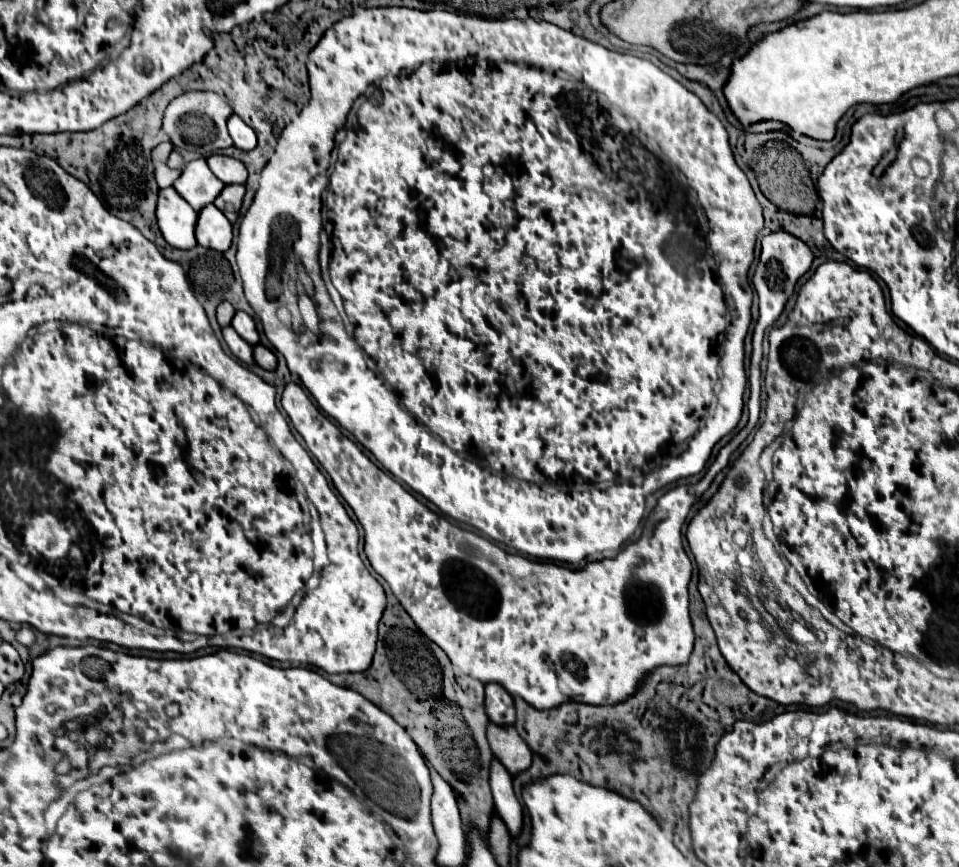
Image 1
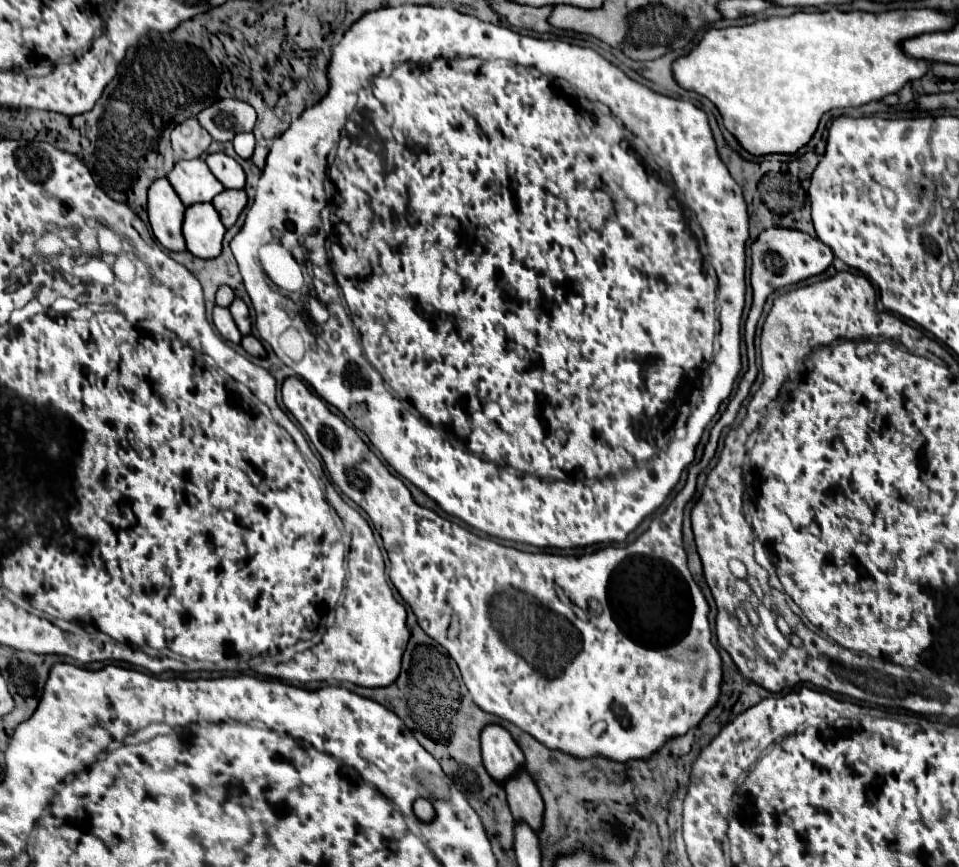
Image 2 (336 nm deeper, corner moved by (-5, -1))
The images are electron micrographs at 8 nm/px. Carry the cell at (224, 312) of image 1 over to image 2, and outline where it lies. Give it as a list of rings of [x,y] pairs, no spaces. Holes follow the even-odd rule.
[[[223,285],[223,287],[217,289],[217,295],[215,295],[217,305],[221,305],[221,307],[229,307],[233,299],[235,299],[235,295],[233,295],[233,289],[231,289],[231,287]]]

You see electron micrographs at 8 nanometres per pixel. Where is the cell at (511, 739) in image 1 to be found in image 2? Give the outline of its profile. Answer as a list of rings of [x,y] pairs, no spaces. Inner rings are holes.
[[[525,769],[505,783],[505,793],[513,819],[517,823],[527,823],[533,831],[539,831],[543,827],[543,799]]]

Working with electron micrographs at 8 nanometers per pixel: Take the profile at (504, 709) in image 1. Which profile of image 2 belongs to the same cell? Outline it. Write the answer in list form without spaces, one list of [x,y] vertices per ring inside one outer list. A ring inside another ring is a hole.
[[[487,725],[481,733],[483,765],[493,781],[503,785],[523,767],[523,753],[509,731],[499,725]]]

